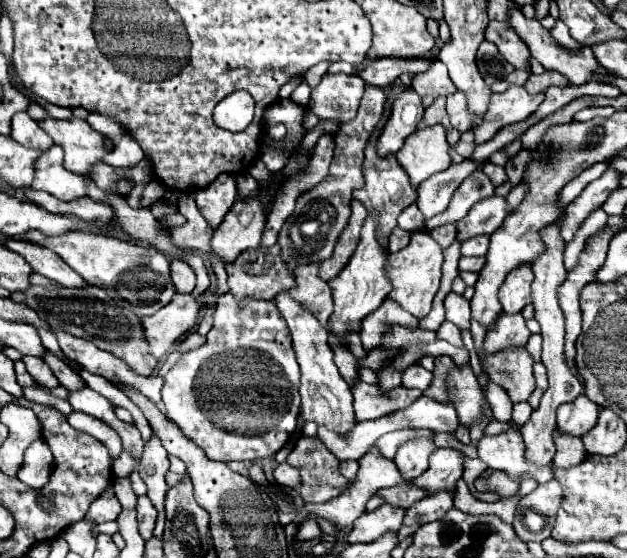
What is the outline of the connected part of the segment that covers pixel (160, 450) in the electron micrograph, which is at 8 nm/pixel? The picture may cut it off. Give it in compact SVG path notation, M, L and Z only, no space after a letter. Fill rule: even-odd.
M152 435L150 441L144 443L138 473L148 487L146 495L150 497L152 505L158 511L154 537L162 537L162 531L164 531L164 497L166 497L166 491L168 491L164 475L166 475L168 467L170 467L170 463L168 463L168 457L166 457L166 449L160 443L160 439L156 435Z

